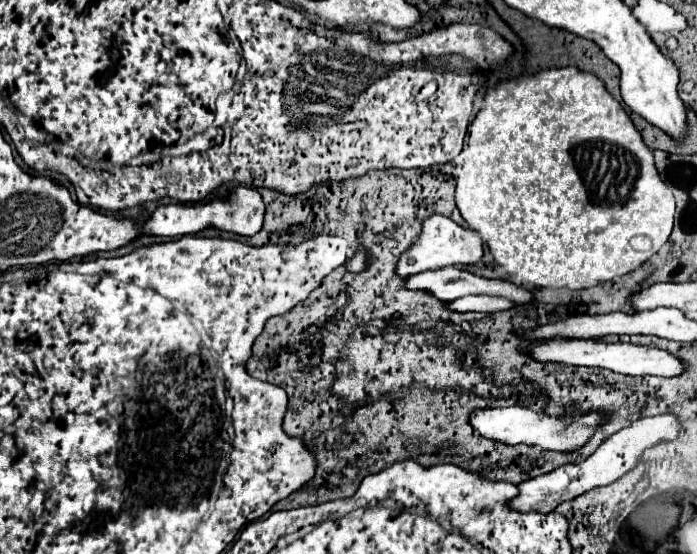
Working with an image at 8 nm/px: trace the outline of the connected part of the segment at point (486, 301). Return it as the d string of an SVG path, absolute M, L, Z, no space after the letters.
M465 296L465 298L449 302L449 308L457 310L457 312L487 312L487 314L501 312L501 310L507 310L513 306L515 304L509 300L493 298L493 296Z

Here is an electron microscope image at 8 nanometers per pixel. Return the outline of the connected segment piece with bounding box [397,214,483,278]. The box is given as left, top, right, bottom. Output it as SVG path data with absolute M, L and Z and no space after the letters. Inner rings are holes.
M429 216L423 224L423 232L419 240L401 254L401 260L397 264L397 274L401 278L413 276L417 272L425 272L427 268L447 268L447 266L461 266L461 264L477 264L483 258L483 242L481 236L475 230L461 228L453 220L445 216Z

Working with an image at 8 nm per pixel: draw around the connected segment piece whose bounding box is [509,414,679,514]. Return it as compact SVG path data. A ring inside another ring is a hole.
M671 414L637 420L631 426L627 426L627 428L619 430L617 434L613 434L611 438L607 438L585 462L563 464L561 468L555 468L553 472L523 480L517 486L519 494L509 502L509 508L517 510L517 512L549 514L565 500L573 500L573 498L577 498L579 494L583 494L591 488L611 484L613 480L617 480L619 476L623 476L627 470L631 470L637 464L637 460L641 458L641 452L645 448L651 448L661 440L675 440L677 432L679 432L679 424L677 424L677 418L671 416Z

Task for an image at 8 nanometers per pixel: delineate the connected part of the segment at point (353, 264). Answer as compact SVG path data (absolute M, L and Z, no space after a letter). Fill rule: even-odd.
M359 248L357 254L353 256L353 260L347 264L347 270L349 270L349 272L361 272L361 270L365 270L365 266L367 266L367 264L365 264L365 258L367 258L367 256L365 256L365 250Z

